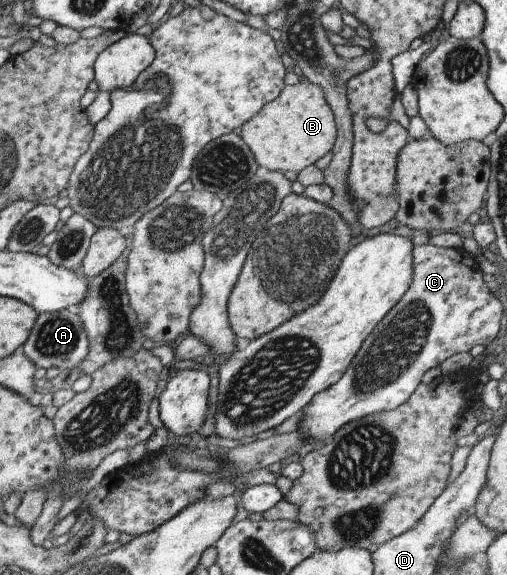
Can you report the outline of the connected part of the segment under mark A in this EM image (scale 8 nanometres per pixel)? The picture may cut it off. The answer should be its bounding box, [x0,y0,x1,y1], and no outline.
[20,310,89,370]

